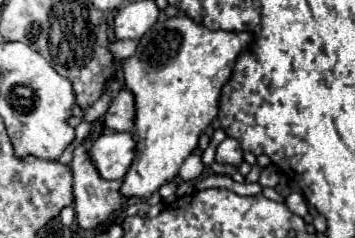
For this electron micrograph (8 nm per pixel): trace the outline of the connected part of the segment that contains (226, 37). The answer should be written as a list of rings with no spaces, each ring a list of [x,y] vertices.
[[[186,16],[164,20],[164,24],[158,22],[140,38],[134,56],[126,58],[122,64],[124,88],[132,92],[136,104],[132,130],[136,138],[136,156],[120,186],[120,194],[124,198],[150,198],[160,190],[162,184],[170,182],[178,174],[186,156],[190,156],[192,150],[198,146],[200,134],[216,118],[220,88],[228,82],[236,56],[244,52],[252,40],[254,36],[250,32],[212,32]]]

